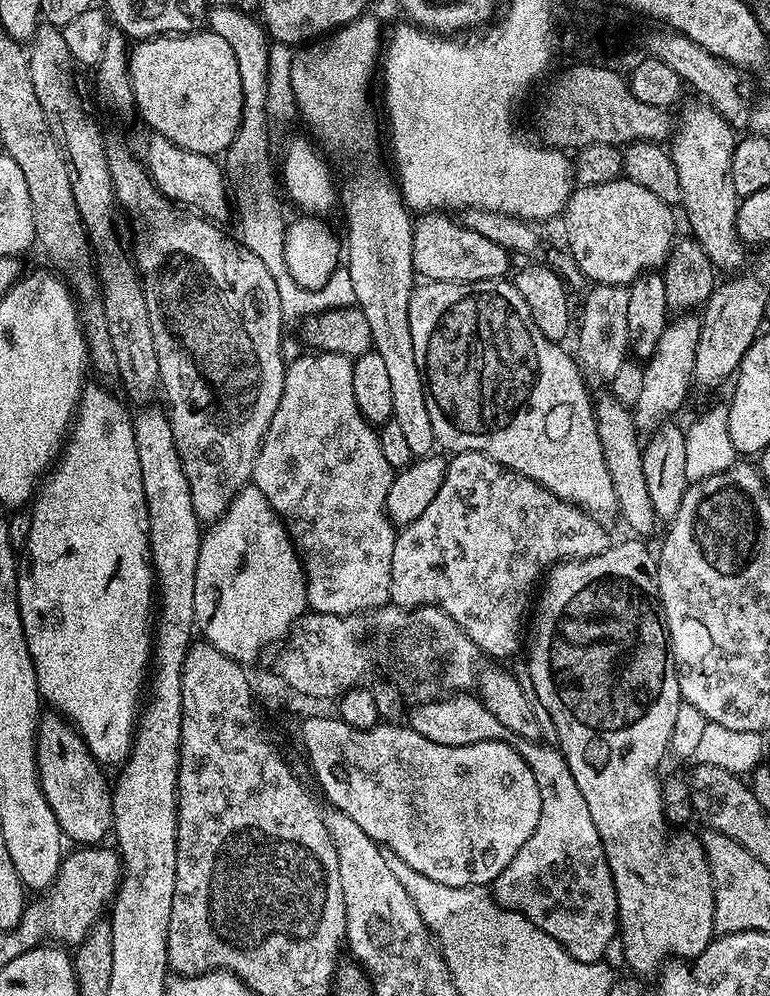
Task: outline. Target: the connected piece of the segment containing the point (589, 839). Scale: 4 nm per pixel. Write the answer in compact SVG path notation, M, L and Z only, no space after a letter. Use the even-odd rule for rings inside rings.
M522 739L515 741L516 751L528 763L538 782L538 790L542 794L542 814L538 818L538 826L534 826L534 834L526 838L526 846L522 846L522 850L514 854L514 862L510 862L510 866L498 874L490 891L492 898L502 907L509 908L511 912L521 912L527 920L534 922L538 930L550 934L550 938L557 940L571 956L578 958L578 962L598 964L609 955L608 947L618 936L618 898L614 878L602 850L602 838L598 838L594 818L590 818L586 798L582 798L582 790L578 790L578 782L574 782L570 766L559 747L552 745L551 748L544 743Z

